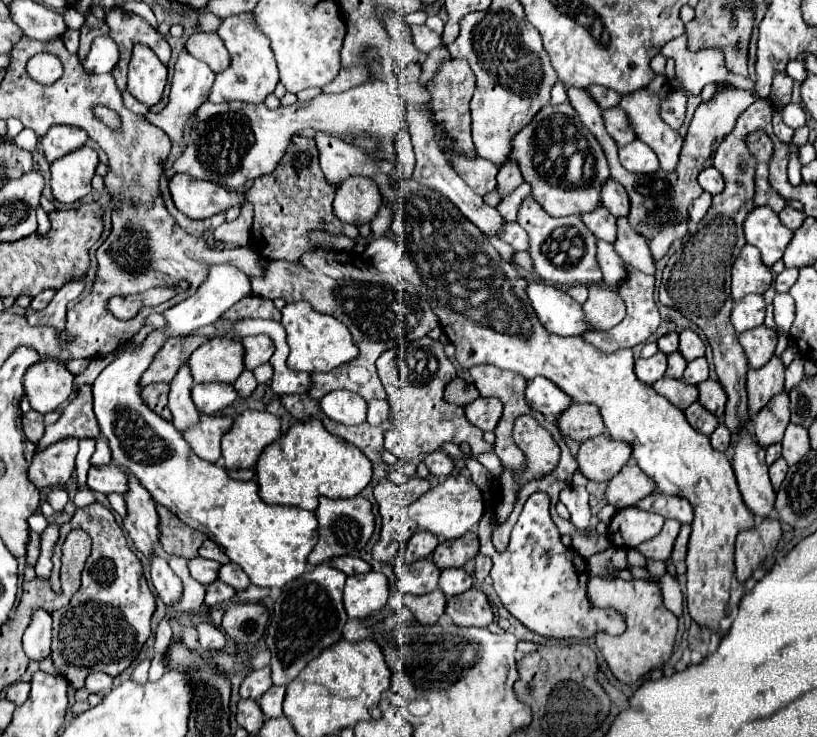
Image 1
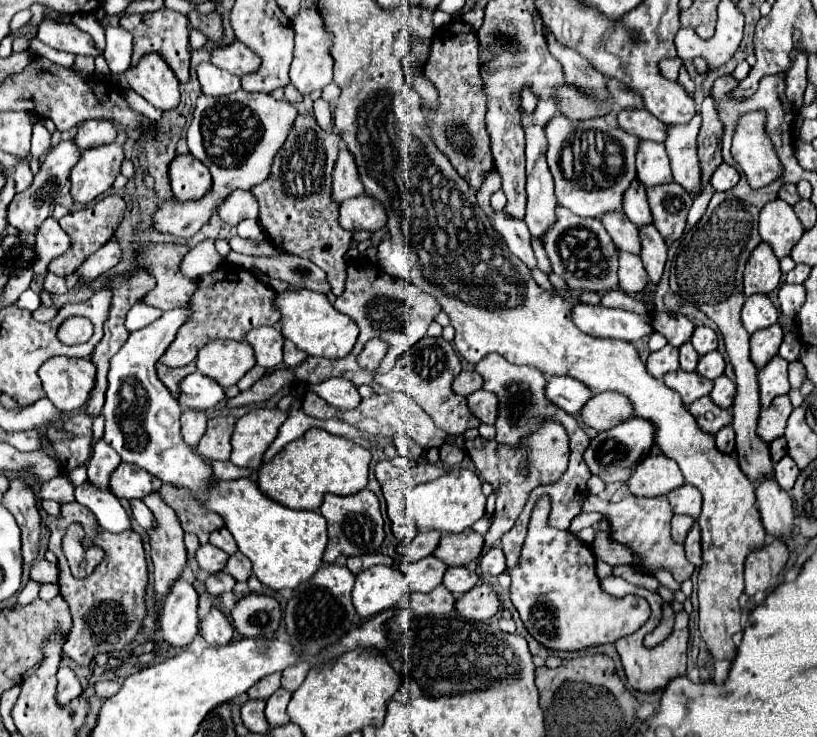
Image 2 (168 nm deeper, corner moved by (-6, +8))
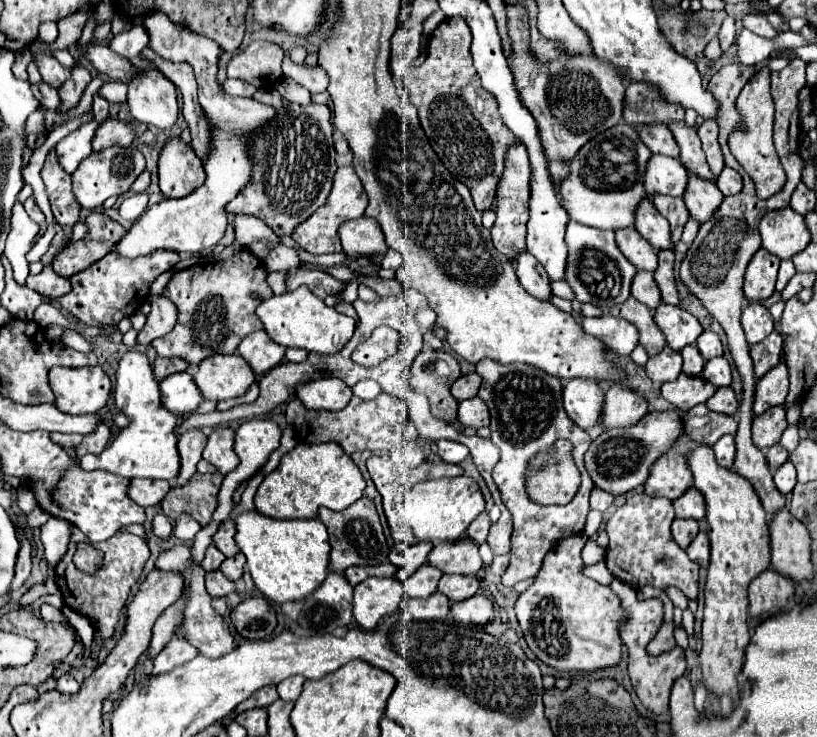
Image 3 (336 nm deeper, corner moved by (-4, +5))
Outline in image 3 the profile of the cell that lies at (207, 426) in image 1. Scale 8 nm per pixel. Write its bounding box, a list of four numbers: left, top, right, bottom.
[203,428,239,476]

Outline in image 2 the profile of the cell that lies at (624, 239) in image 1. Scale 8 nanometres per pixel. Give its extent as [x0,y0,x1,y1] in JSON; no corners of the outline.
[639,225,667,285]

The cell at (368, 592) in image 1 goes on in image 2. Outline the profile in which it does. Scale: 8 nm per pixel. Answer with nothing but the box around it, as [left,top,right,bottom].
[353,565,407,619]

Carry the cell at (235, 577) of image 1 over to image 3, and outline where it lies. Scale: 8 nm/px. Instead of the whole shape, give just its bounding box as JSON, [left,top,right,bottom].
[221,554,245,580]

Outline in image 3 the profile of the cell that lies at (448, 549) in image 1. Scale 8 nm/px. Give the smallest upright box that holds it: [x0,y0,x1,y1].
[429,538,481,574]

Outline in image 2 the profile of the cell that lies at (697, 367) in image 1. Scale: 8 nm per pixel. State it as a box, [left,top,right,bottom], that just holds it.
[695,351,725,379]

